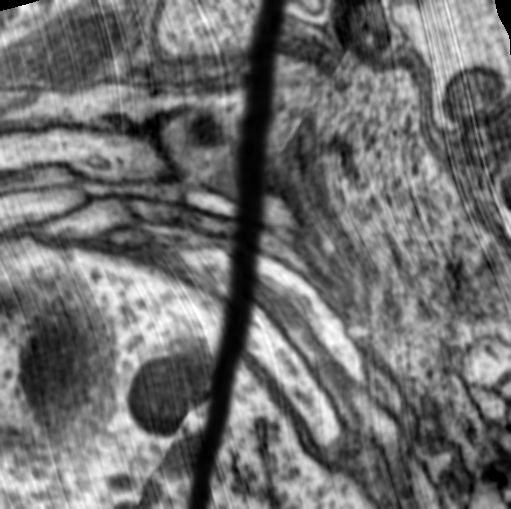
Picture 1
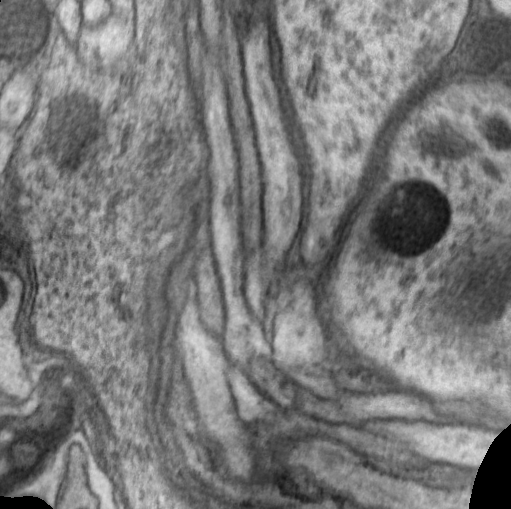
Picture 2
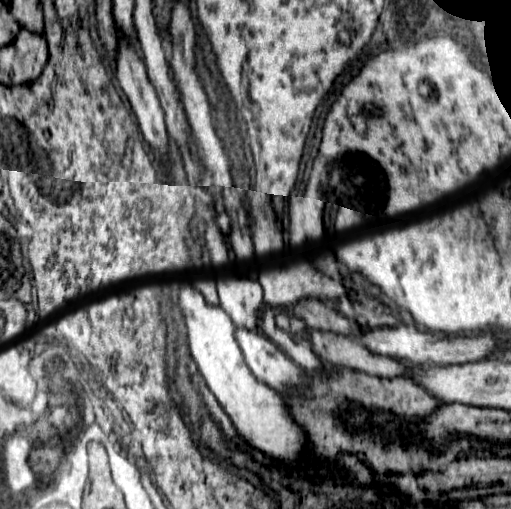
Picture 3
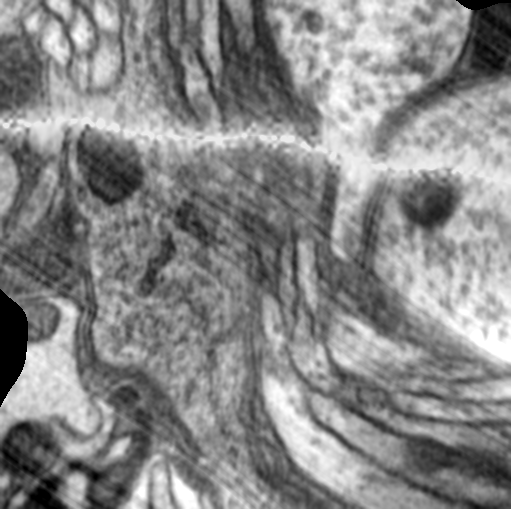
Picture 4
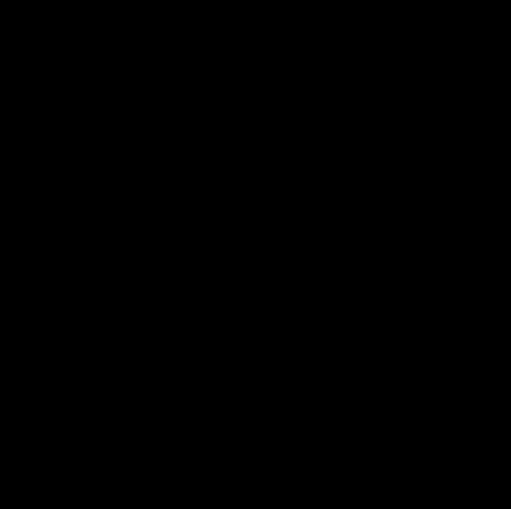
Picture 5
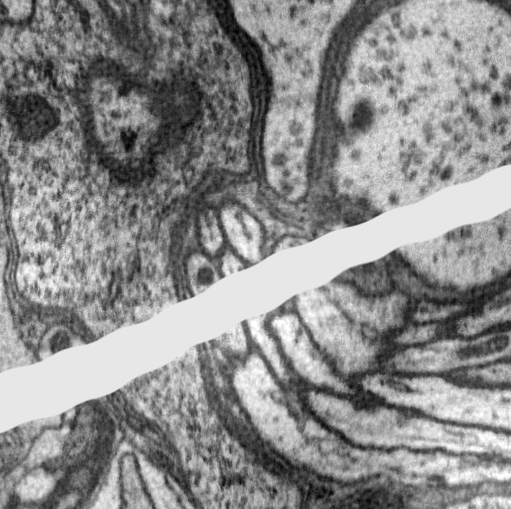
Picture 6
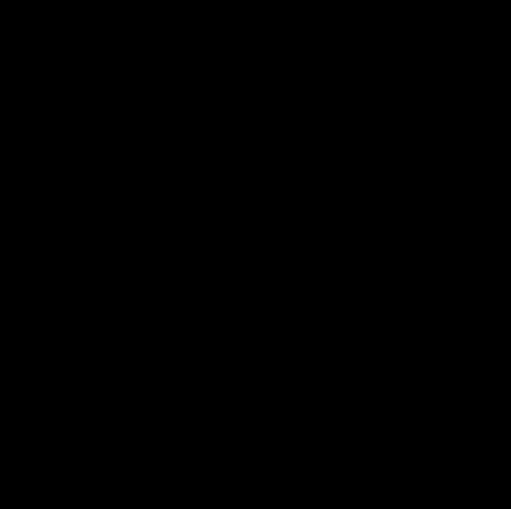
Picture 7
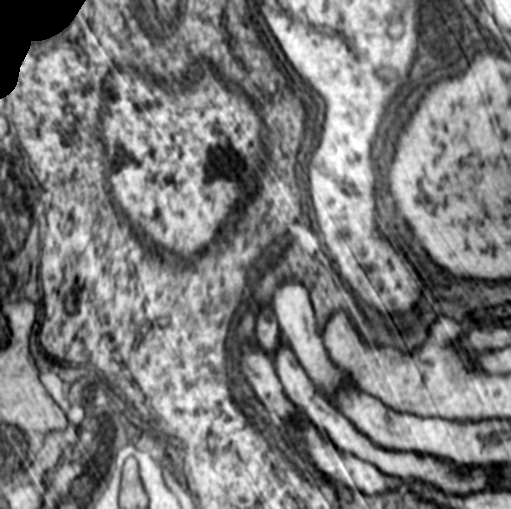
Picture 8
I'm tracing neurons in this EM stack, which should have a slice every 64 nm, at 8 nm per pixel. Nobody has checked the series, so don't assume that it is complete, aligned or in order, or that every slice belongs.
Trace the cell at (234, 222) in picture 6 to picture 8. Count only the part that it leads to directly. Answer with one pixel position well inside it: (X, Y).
(295, 313)

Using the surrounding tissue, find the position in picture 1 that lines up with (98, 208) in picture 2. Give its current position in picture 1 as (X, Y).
(403, 242)

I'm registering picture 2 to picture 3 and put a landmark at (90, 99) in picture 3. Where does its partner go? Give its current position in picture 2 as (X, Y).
(163, 76)

